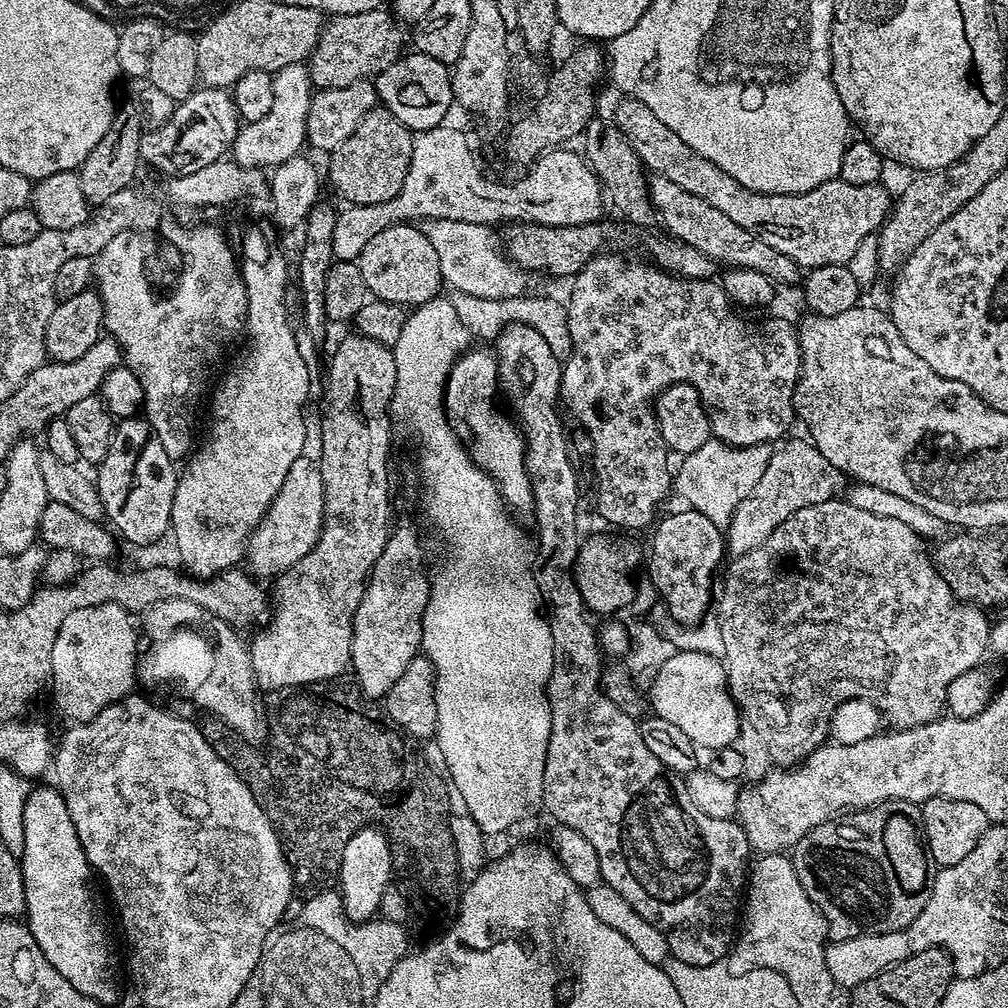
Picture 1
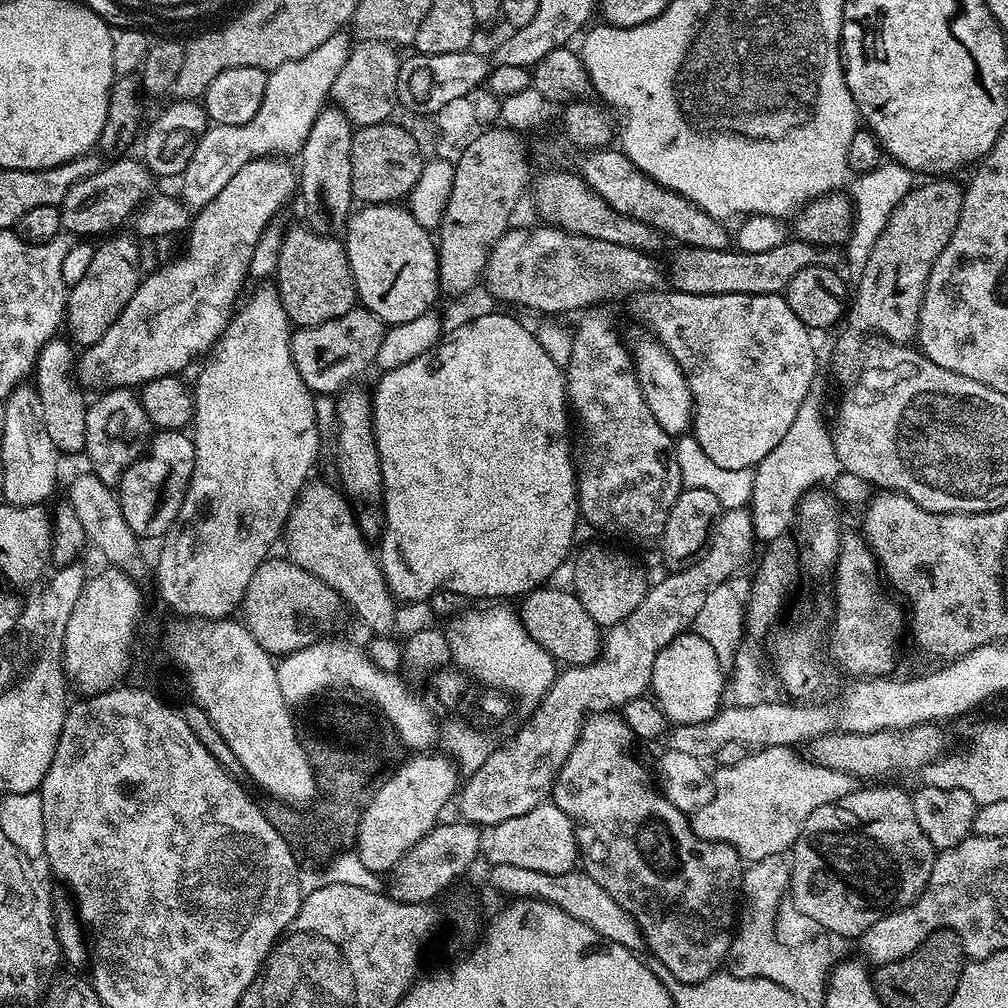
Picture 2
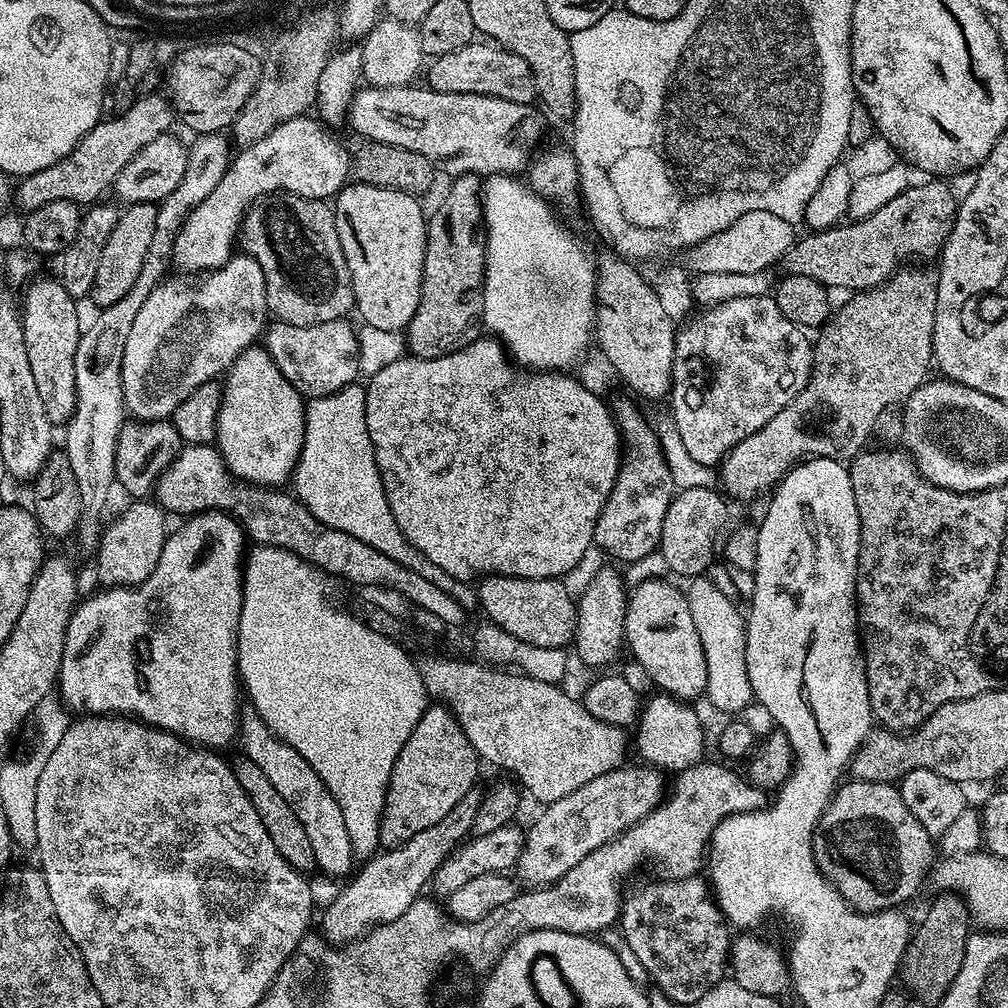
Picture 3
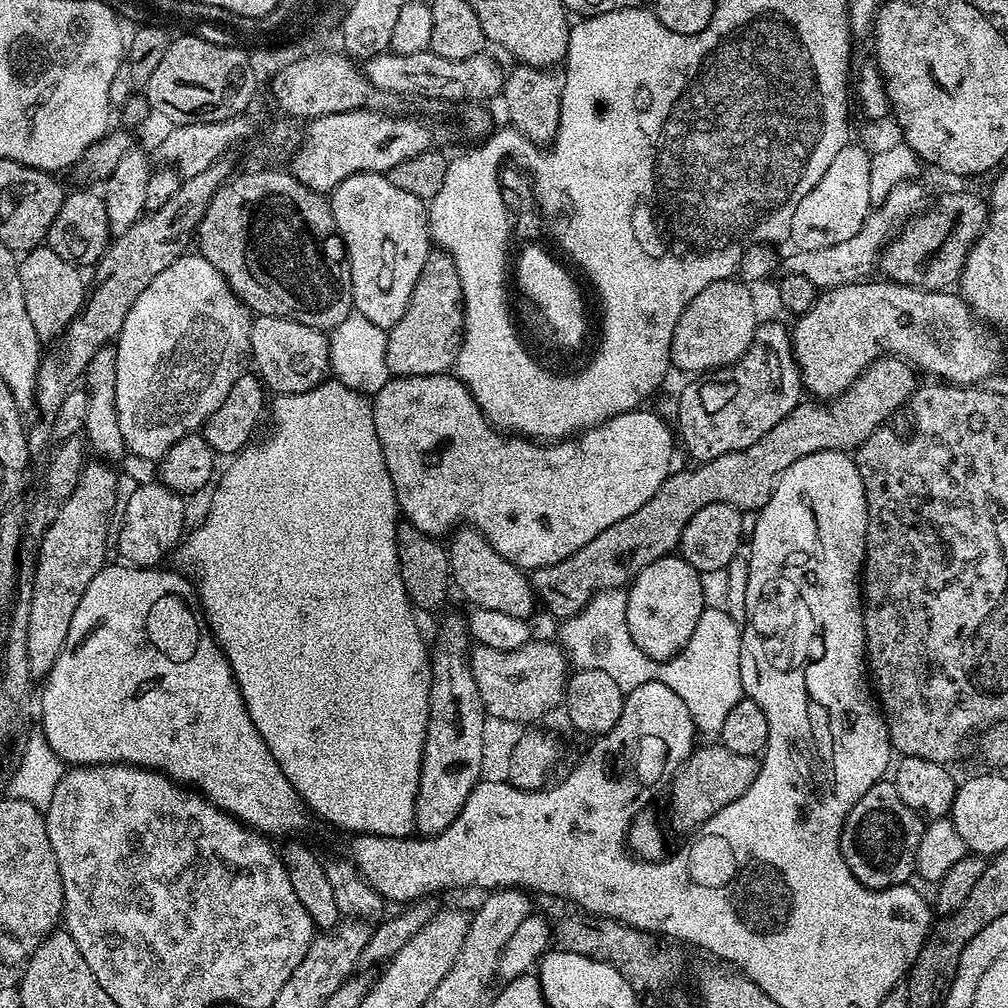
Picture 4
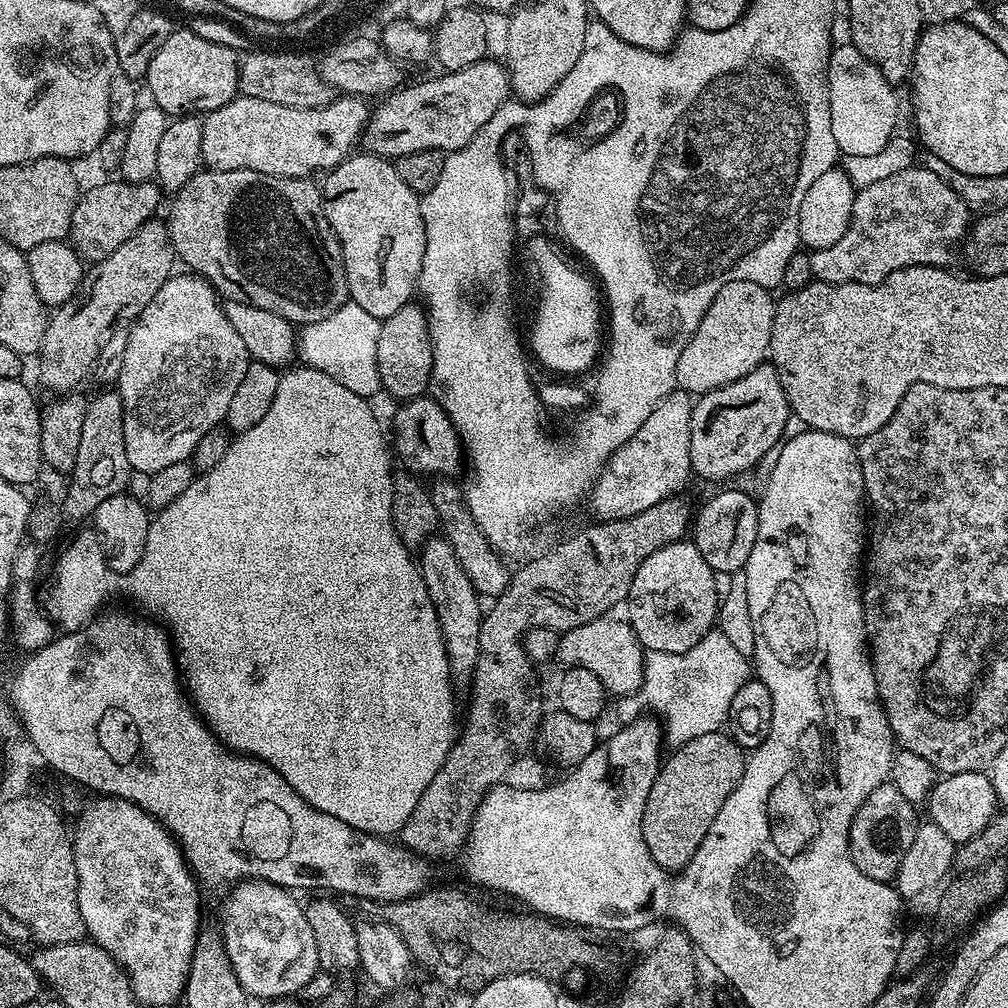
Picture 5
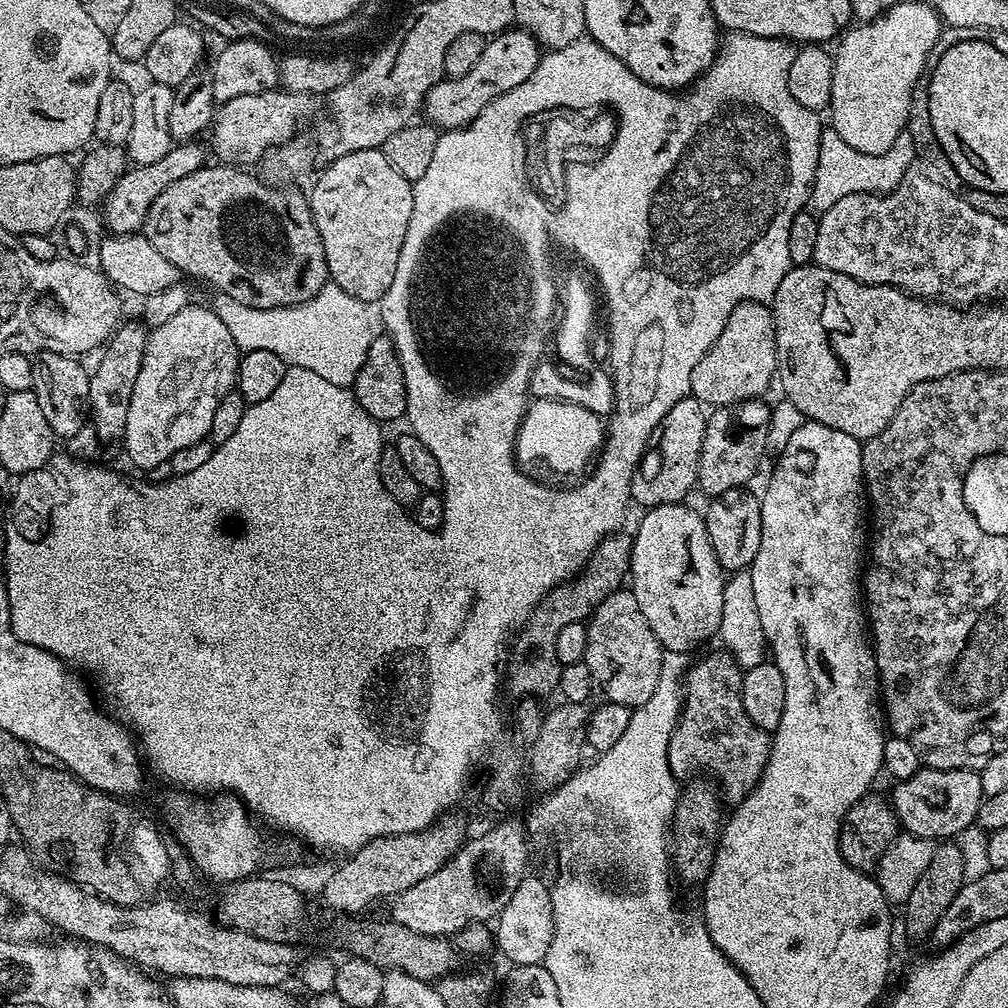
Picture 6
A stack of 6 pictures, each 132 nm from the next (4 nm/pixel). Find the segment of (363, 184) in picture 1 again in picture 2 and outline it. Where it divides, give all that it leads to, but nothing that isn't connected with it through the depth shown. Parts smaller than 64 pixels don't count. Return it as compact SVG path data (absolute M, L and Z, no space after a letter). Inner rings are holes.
M389 122L356 128L353 131L350 177L353 194L361 205L400 202L414 190L424 169L426 156L422 151L421 141L416 141L410 132L407 127Z

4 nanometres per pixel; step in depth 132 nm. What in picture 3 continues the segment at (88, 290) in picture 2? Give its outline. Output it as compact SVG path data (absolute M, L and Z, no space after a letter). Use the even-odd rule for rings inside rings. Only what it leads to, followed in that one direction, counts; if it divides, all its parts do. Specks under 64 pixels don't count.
M130 204L121 211L114 230L110 230L106 247L102 250L102 258L98 261L98 271L90 293L90 300L97 304L97 309L101 310L118 302L137 281L142 262L145 261L146 253L150 250L150 241L154 238L156 209L157 205L154 204Z

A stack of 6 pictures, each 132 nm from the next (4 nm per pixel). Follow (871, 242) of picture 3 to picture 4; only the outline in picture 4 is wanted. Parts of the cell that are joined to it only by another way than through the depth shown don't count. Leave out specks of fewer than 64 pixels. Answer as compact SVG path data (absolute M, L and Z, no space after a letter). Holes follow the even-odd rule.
M948 192L945 196L938 197L936 204L931 204L932 203L929 203L927 207L917 212L916 215L888 241L888 245L884 248L884 254L880 258L879 267L882 269L882 272L884 268L883 275L887 277L887 279L898 282L899 284L909 284L915 288L925 288L931 292L942 292L951 289L953 285L959 281L960 272L964 269L964 263L968 257L968 251L972 249L972 243L980 237L981 230L984 228L985 224L988 223L988 201L983 195L980 197L976 192Z

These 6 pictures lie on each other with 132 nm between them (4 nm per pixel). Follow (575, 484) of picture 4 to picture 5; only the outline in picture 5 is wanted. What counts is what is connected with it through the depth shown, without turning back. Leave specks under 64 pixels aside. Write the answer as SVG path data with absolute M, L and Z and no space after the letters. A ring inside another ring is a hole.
M673 390L646 418L646 422L618 451L613 452L592 486L593 517L601 521L630 518L650 510L667 496L675 496L693 475L690 460L690 422L694 400L689 393ZM428 394L403 401L397 408L400 409L392 420L396 429L391 439L394 441L395 455L404 459L403 467L424 478L455 477L455 472L460 468L460 456L462 460L462 445L446 410L442 410L442 406L438 406L438 402Z

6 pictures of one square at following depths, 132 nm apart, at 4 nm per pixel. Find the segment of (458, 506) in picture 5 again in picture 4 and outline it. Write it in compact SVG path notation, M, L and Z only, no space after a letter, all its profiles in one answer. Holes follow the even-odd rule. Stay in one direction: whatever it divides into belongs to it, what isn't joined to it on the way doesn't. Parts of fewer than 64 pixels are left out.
M471 525L457 527L450 541L447 547L450 576L455 588L457 586L468 600L467 603L524 619L531 617L534 606L537 607L538 597L523 569L502 558L485 536Z

